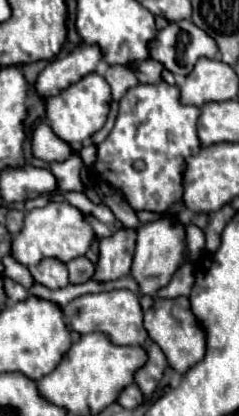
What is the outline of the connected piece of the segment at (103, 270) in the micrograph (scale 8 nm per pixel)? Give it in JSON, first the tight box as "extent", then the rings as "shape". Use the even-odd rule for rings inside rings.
{"extent":[93,230,135,282],"shape":[[[117,230],[113,238],[101,238],[99,260],[95,264],[93,280],[109,282],[129,274],[129,266],[135,250],[135,230]]]}

